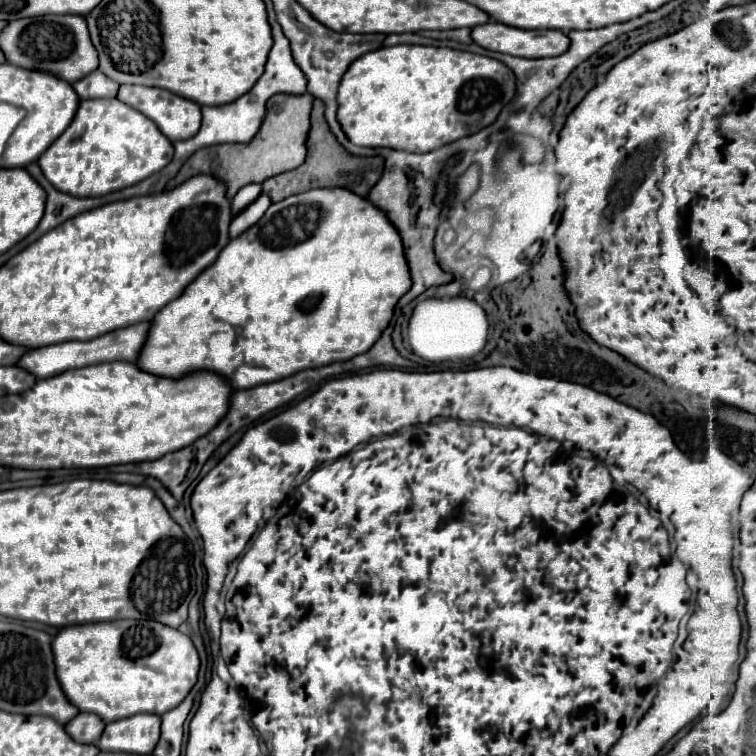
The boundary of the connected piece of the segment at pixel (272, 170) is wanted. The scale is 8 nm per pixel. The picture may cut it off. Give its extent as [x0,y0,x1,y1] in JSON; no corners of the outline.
[167,95,313,197]

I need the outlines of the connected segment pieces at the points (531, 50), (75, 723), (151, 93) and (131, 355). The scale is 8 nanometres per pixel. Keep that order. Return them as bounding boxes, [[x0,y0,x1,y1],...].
[[473,23,569,57],[65,713,105,743],[119,85,201,141],[17,321,151,379]]

